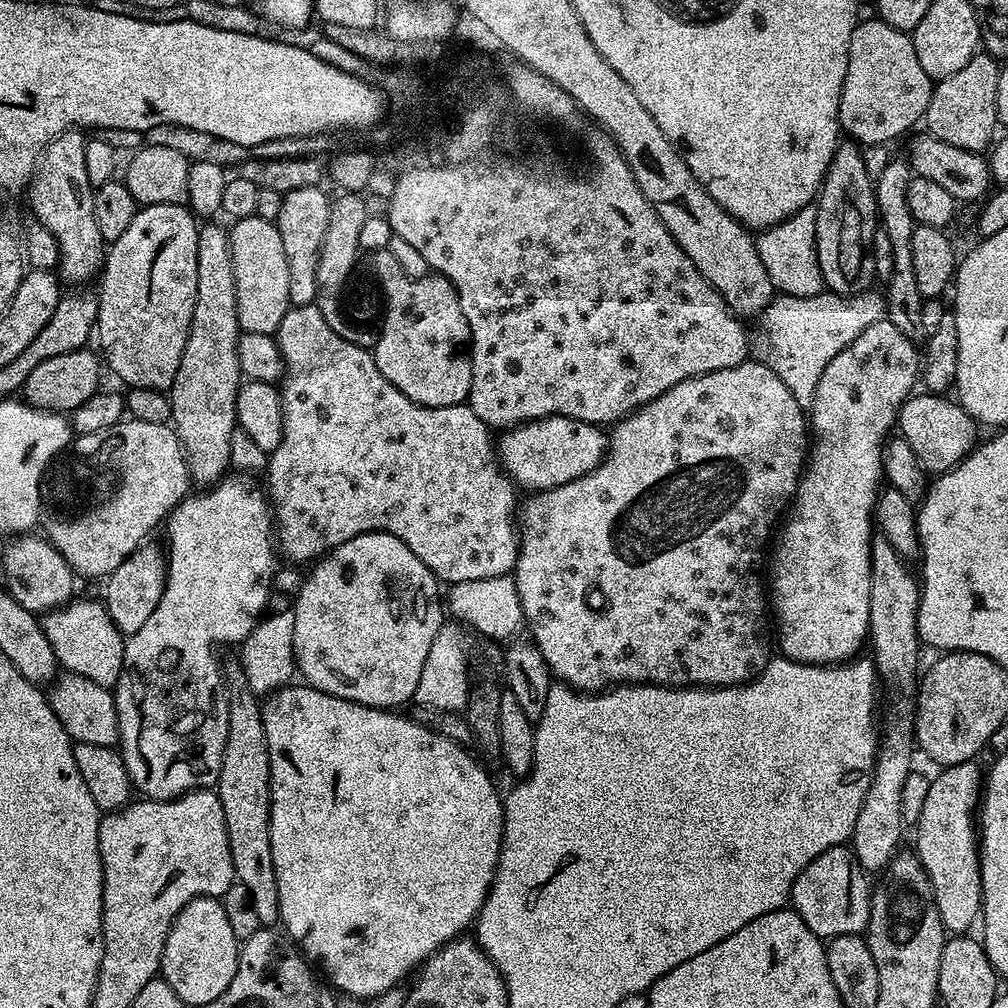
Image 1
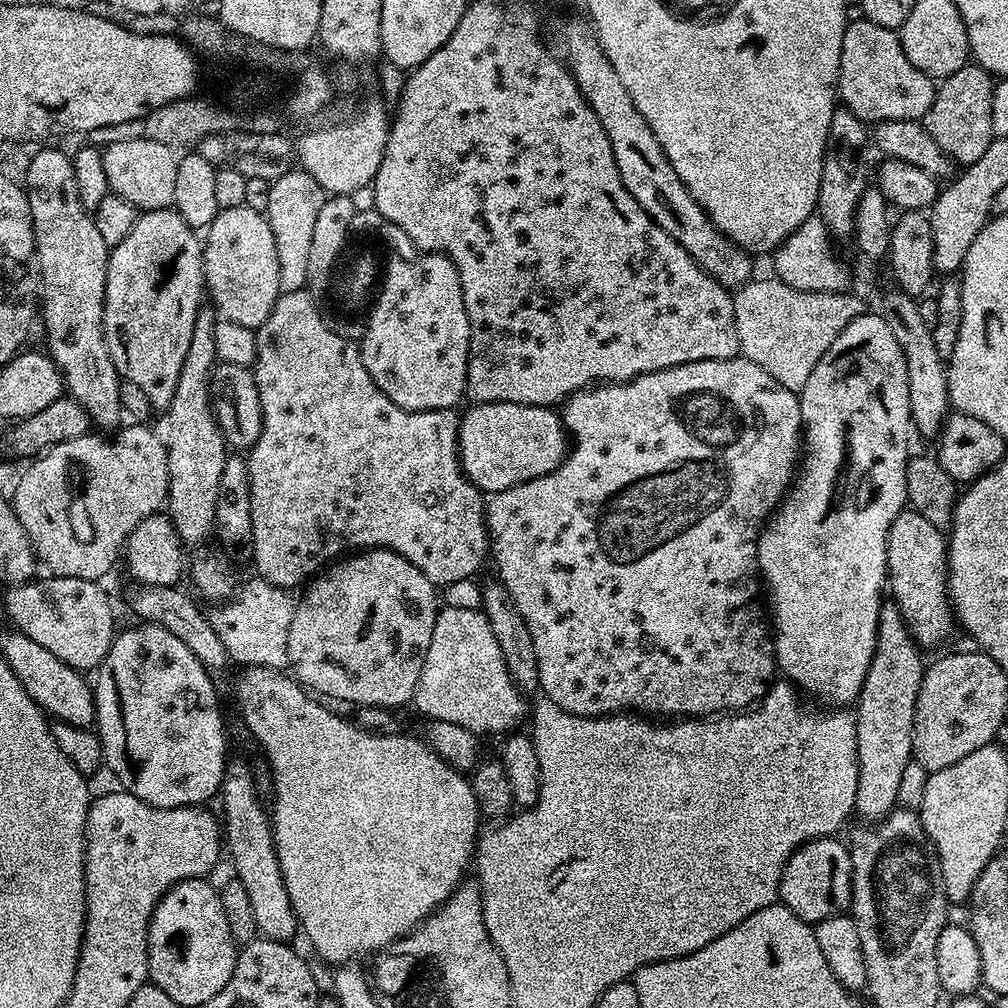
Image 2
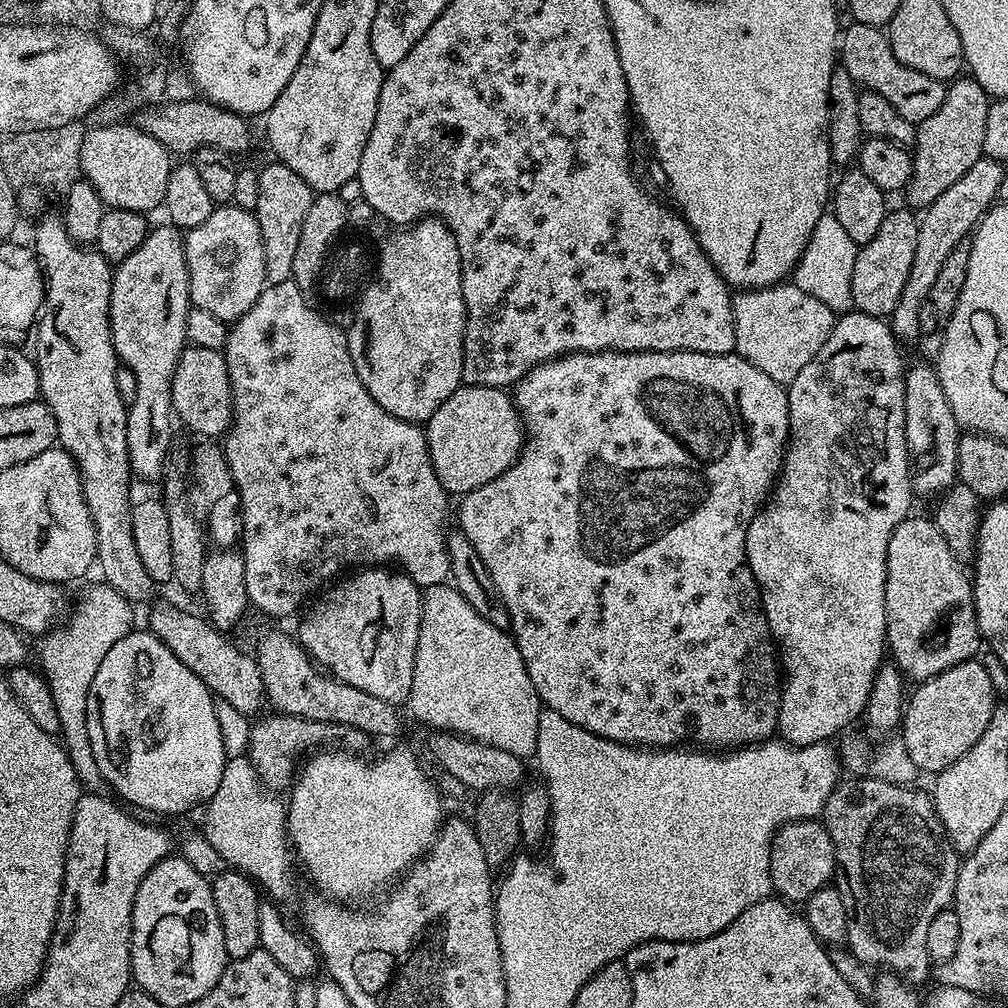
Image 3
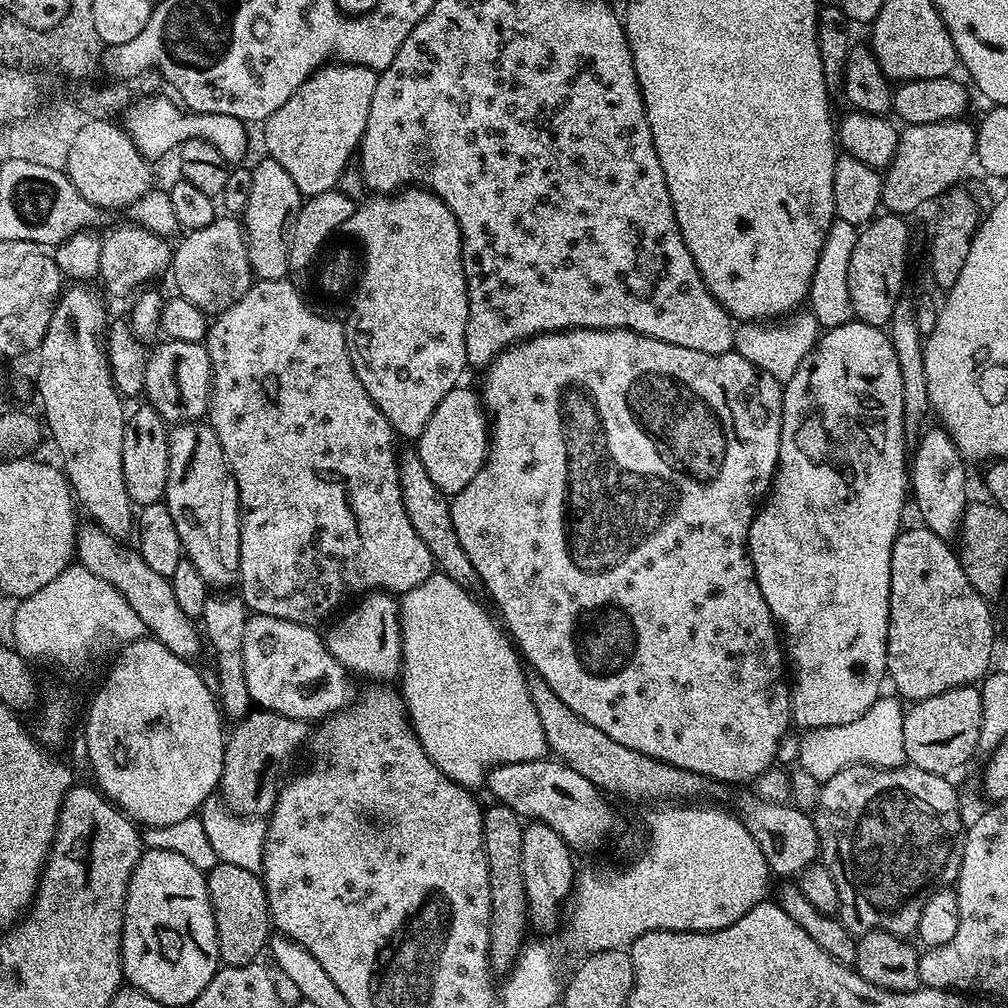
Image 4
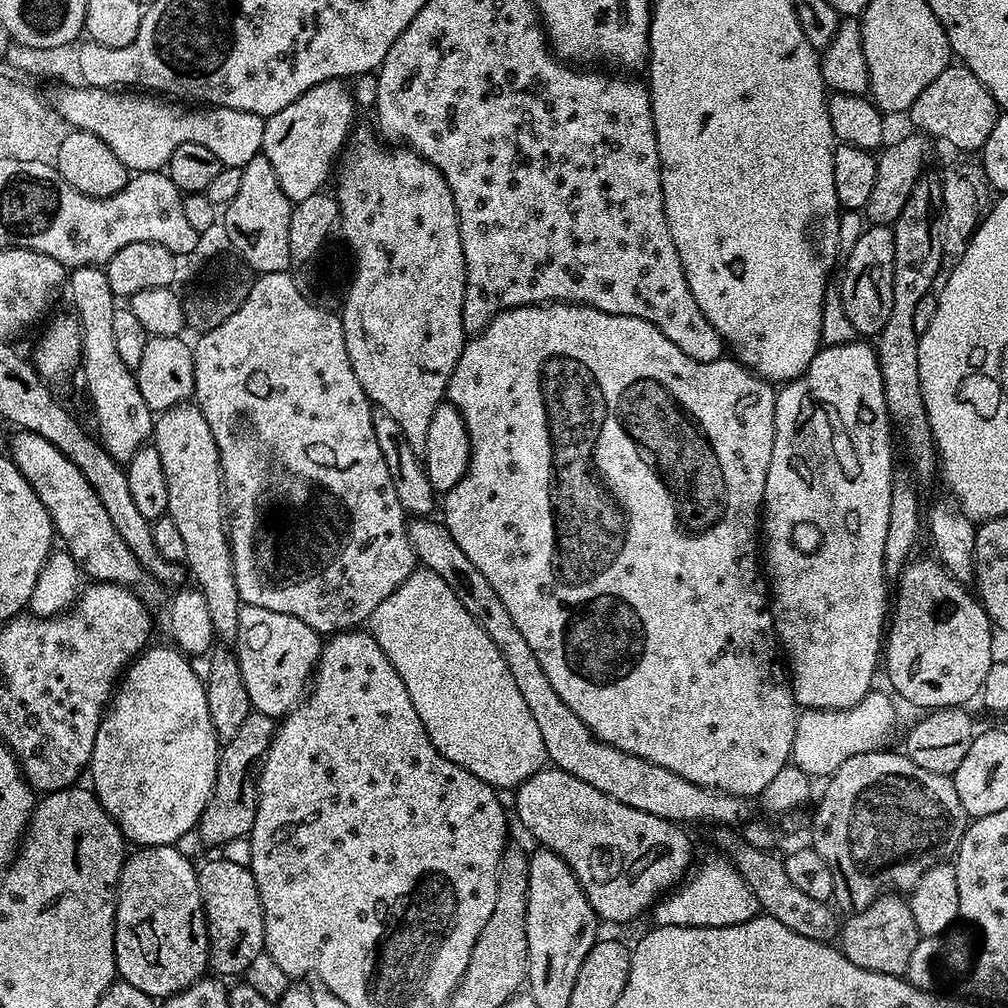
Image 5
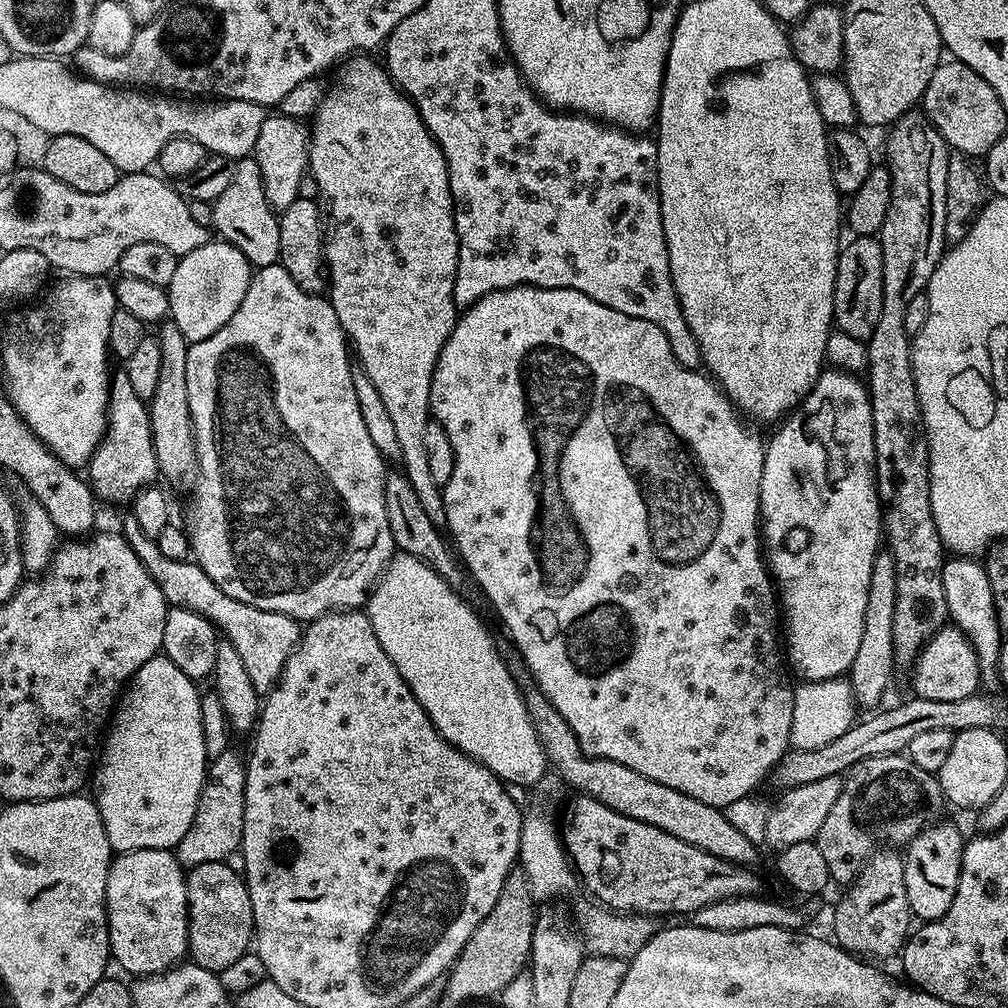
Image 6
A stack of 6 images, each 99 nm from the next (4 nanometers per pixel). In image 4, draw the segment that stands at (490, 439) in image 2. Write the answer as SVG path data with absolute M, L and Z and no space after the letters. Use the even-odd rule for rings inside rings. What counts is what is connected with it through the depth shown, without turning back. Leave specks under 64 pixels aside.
M457 386L438 402L434 414L426 422L426 430L422 430L418 441L418 451L422 458L422 466L430 473L434 486L445 496L451 498L470 483L470 478L482 470L484 460L488 456L490 439L490 420L481 397L465 386Z

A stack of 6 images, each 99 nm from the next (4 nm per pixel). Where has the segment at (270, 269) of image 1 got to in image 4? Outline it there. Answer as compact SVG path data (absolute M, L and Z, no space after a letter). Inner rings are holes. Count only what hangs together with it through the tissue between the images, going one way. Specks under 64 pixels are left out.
M218 218L210 222L210 226L202 226L202 230L189 232L183 238L185 240L180 245L177 243L172 253L170 277L176 283L175 291L206 314L226 311L254 283L241 221Z

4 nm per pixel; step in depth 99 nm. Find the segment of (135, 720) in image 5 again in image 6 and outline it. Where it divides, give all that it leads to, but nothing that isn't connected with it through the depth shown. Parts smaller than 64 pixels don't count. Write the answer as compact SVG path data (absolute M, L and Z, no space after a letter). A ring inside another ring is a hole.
M166 655L155 656L132 675L110 716L110 727L102 740L102 751L94 768L94 799L106 826L113 853L134 850L175 849L176 843L190 830L194 810L210 763L202 742L201 693L192 680Z

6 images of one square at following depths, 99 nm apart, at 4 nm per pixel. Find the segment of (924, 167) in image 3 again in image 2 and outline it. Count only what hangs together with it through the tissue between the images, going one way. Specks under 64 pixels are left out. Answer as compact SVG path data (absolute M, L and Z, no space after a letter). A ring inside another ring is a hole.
M975 62L964 64L962 70L954 70L954 74L939 81L934 102L922 123L930 138L934 138L934 142L938 142L949 160L957 165L967 166L978 162L978 158L982 158L982 154L986 154L986 150L992 145L994 137L990 106L993 87L992 73Z

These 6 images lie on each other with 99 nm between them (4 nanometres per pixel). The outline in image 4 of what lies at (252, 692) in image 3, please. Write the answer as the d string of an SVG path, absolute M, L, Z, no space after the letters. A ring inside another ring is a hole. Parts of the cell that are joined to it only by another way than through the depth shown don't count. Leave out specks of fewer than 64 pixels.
M85 522L76 529L75 559L83 568L90 570L90 574L98 574L102 582L110 582L110 586L114 586L114 590L118 590L118 594L122 594L122 598L130 602L134 614L142 618L147 635L151 639L166 646L166 650L178 654L178 658L195 661L195 656L200 652L200 644L202 648L202 632L197 621L187 616L182 606L178 606L171 579L146 566L135 547L106 534L106 530L96 524Z

